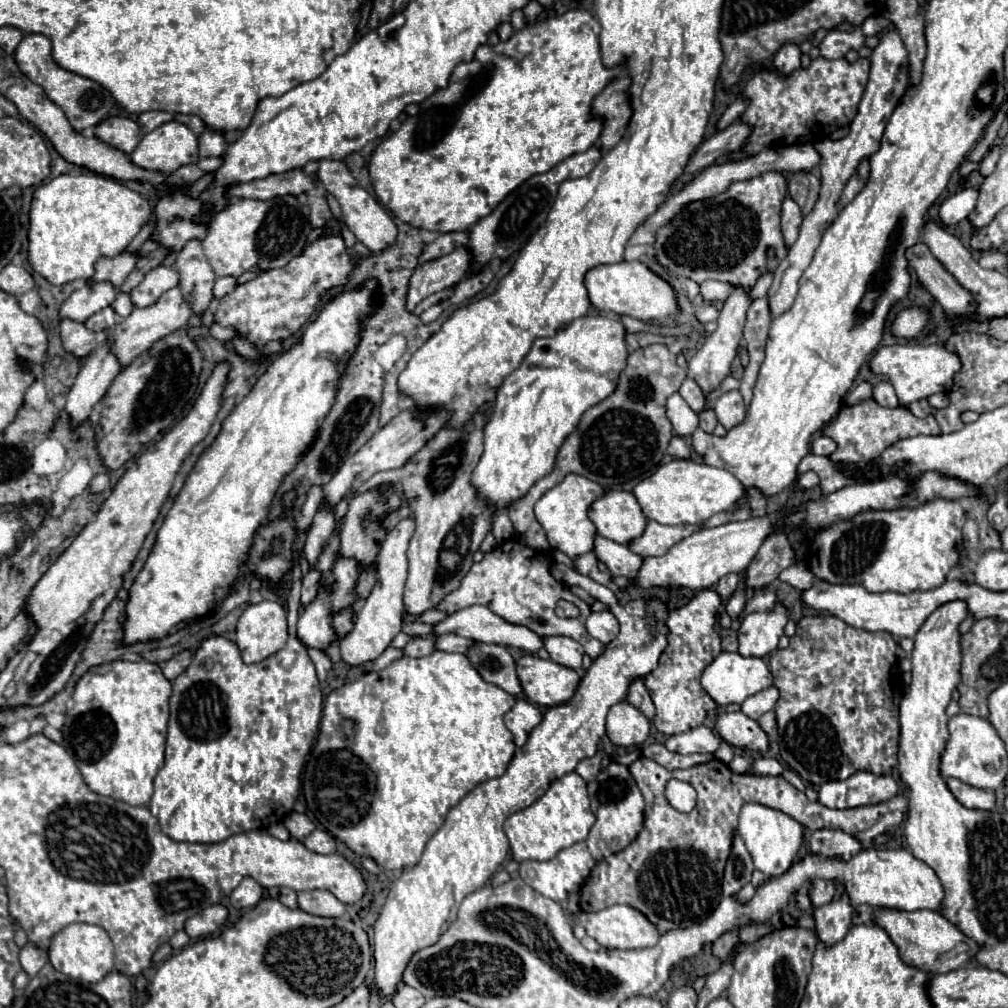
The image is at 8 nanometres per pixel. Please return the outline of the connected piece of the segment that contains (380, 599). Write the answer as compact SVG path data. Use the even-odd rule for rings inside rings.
M403 519L387 537L379 551L379 571L377 571L377 583L367 597L363 609L359 611L359 619L349 635L341 641L341 659L351 667L361 667L361 663L377 659L393 641L393 637L401 631L403 625L403 603L401 603L401 591L405 587L405 551L409 545L409 539L413 537L413 519Z

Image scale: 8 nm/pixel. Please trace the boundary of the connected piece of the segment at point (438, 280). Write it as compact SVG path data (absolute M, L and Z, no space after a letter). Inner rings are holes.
M459 247L457 251L443 255L441 259L433 259L423 263L415 269L409 281L409 295L407 295L407 309L413 311L419 301L425 297L443 291L445 287L457 285L467 271L473 267L473 255L467 247Z

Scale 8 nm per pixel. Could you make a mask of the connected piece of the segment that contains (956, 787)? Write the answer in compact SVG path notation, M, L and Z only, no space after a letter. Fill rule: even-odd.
M947 779L947 785L951 793L957 797L959 803L963 803L969 809L993 809L995 807L995 793L975 789L971 785L965 785L959 779Z

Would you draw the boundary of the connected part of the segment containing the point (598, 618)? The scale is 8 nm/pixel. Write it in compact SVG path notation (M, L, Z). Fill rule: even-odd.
M601 611L601 613L591 613L587 619L587 631L599 639L601 643L611 643L617 633L619 633L619 623L617 619L609 613L609 611Z

